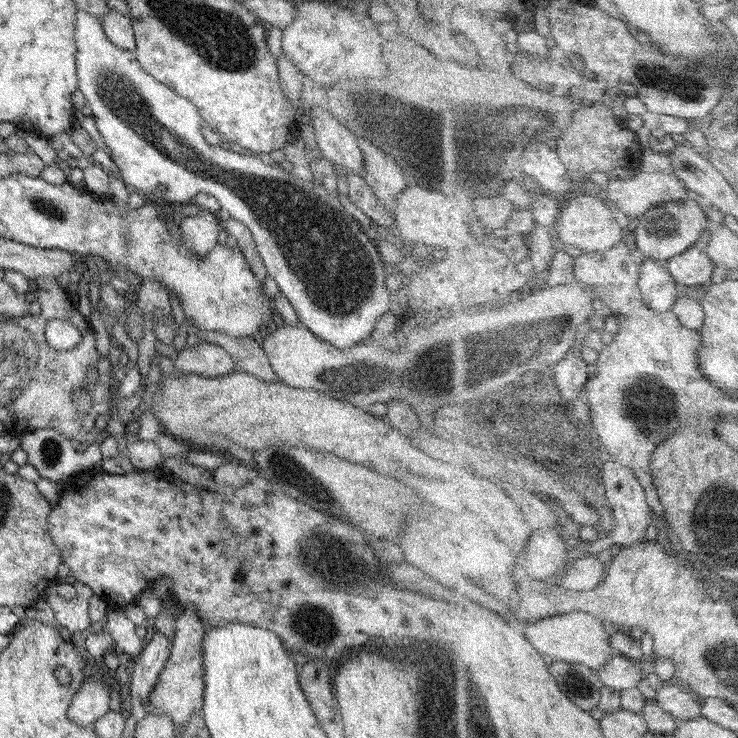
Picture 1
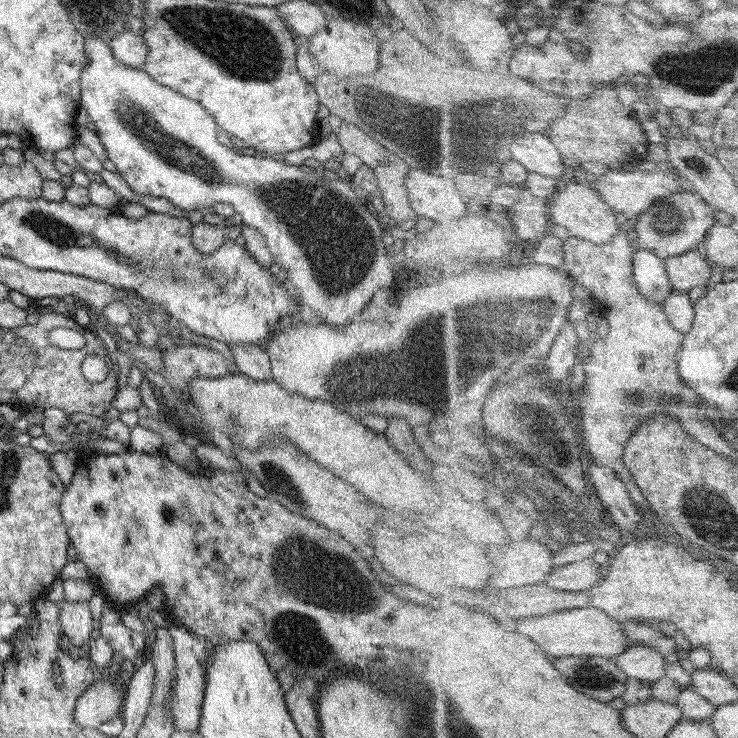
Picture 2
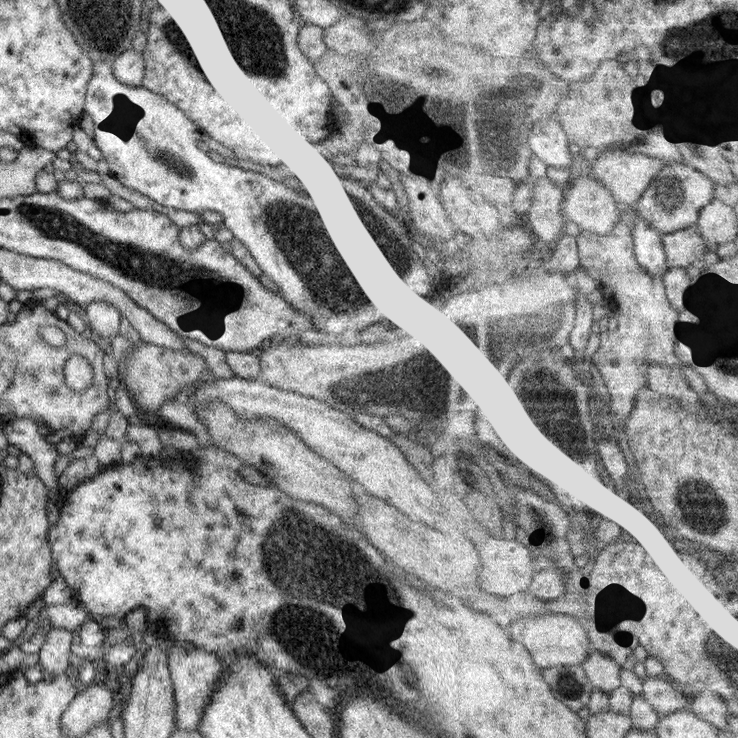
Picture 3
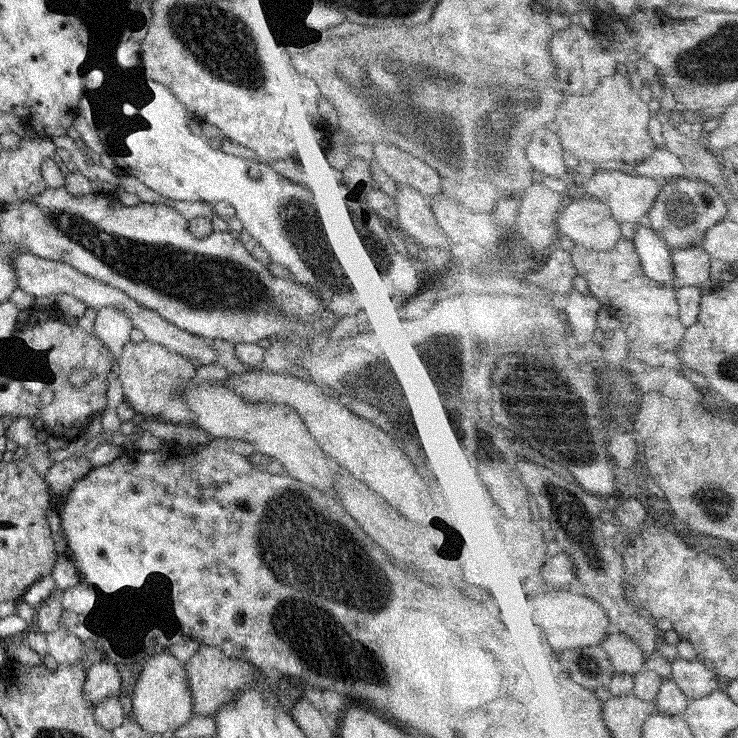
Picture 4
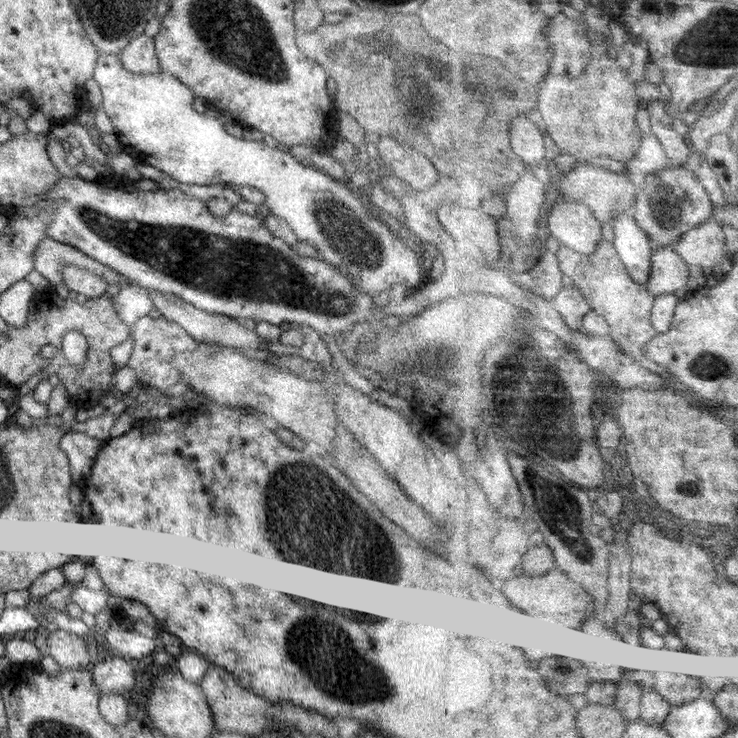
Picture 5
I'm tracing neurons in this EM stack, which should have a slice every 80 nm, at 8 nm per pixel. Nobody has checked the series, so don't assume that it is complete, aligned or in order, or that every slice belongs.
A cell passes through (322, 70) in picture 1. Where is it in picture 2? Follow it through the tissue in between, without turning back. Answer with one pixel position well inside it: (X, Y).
(340, 47)

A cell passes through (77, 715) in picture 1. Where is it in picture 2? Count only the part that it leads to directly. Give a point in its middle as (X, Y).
(102, 702)

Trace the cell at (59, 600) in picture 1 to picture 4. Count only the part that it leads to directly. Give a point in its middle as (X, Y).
(63, 645)

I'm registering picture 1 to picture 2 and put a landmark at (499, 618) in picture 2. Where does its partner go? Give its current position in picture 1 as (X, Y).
(508, 614)

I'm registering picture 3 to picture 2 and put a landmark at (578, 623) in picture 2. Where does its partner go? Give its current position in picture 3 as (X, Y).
(562, 632)

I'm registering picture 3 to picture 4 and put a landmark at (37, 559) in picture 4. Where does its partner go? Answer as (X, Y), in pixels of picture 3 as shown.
(37, 570)

